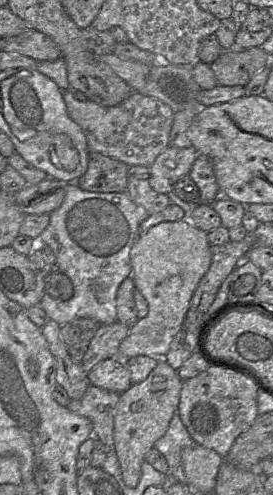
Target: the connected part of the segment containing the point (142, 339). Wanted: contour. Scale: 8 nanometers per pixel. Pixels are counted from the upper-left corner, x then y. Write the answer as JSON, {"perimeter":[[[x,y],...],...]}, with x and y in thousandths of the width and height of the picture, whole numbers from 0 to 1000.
{"perimeter":[[[692,442],[590,448],[520,469],[476,505],[484,562],[495,582],[542,610],[538,638],[502,646],[440,693],[432,719],[469,727],[505,717],[601,725],[663,665],[703,598],[777,529],[777,497],[762,471]]]}

